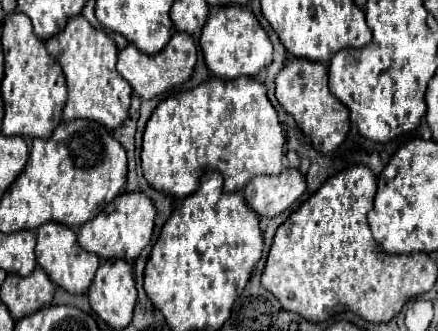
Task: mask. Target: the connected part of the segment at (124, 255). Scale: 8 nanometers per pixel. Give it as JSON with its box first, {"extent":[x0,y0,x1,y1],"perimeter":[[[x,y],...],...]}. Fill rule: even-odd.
{"extent":[77,191,157,263],"perimeter":[[[141,191],[121,193],[103,213],[99,213],[95,219],[79,227],[77,241],[85,251],[91,251],[99,257],[115,257],[115,259],[125,259],[133,263],[143,251],[143,247],[151,241],[155,217],[157,217],[155,205],[145,193]]]}

